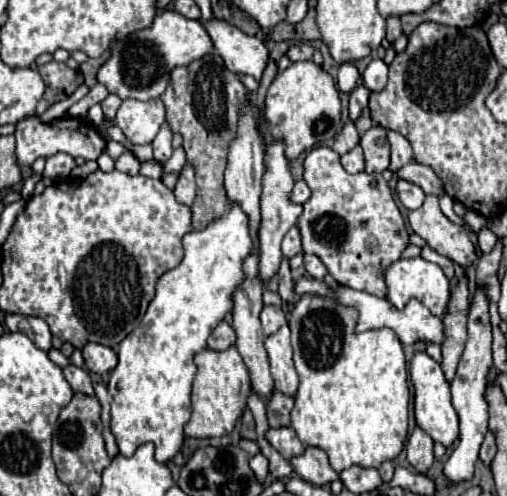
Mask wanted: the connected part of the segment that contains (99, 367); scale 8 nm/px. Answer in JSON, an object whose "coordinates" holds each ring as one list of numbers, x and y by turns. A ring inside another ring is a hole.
{"coordinates":[[88,343,82,349,82,355,84,355,86,367,94,373,100,373,100,375,106,373,106,371,112,371,118,363,118,357,116,357,114,349,98,345,98,343]]}

